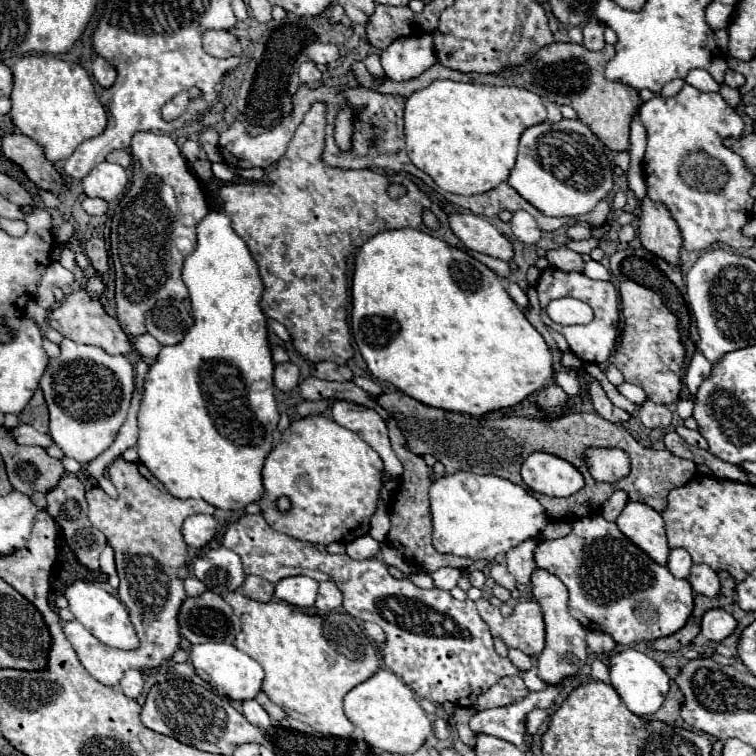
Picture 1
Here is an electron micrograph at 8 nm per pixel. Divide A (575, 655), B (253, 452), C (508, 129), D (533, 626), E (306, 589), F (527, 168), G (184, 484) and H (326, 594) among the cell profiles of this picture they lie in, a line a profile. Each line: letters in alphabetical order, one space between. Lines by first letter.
A
B G
C
D
E
F
H

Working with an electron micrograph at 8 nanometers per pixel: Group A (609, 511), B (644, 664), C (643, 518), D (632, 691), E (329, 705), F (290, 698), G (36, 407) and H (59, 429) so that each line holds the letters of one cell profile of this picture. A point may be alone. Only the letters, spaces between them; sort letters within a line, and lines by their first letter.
A
B D
C
E F
G
H

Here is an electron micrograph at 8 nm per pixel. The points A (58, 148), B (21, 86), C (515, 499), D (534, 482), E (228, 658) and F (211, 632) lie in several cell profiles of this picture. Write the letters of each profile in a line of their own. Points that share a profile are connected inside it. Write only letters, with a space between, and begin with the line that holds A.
A B
C
D
E
F

